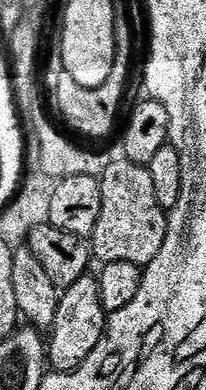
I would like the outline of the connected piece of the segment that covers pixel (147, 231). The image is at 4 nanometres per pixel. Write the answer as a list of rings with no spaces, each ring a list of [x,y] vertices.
[[[126,160],[108,161],[102,177],[101,216],[97,228],[89,239],[89,249],[100,263],[128,262],[145,268],[161,252],[167,235],[168,211],[157,204],[157,194],[153,192],[153,178],[146,166]]]

